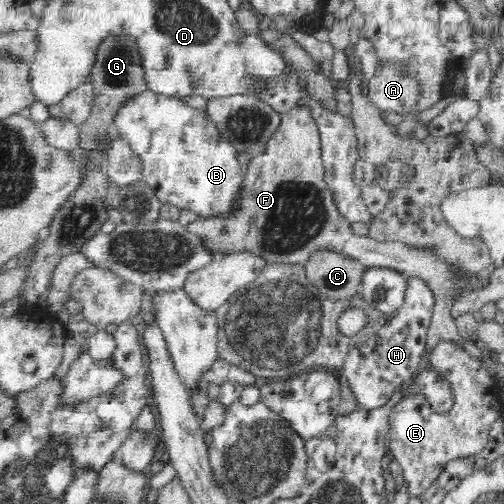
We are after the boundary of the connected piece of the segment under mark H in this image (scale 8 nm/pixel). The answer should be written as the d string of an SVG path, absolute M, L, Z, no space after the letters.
M408 278L404 304L393 314L379 336L370 338L362 350L352 350L347 357L342 377L357 401L358 408L370 410L383 406L396 391L402 391L414 382L414 376L423 368L421 352L432 316L433 298L423 282Z

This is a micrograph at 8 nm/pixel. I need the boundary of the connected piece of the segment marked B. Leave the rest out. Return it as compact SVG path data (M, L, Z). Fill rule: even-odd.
M144 89L128 95L119 104L111 124L114 131L127 142L131 151L139 156L142 182L153 190L159 200L202 215L227 211L231 207L239 181L243 179L236 158L238 153L219 137L215 126L201 109L189 107L180 98L160 96Z

